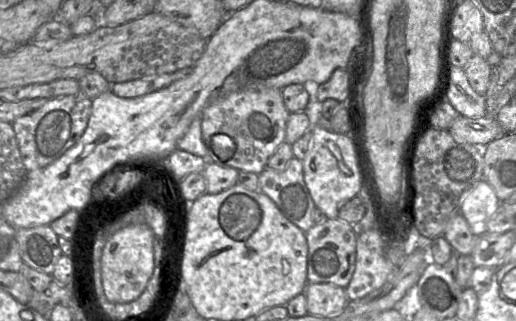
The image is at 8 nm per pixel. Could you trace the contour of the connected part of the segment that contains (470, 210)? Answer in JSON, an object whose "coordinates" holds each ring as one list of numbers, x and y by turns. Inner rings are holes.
{"coordinates":[[484,179,461,195,459,213,467,221,473,235,480,236,487,232,487,223,499,209,500,202,494,189]]}

